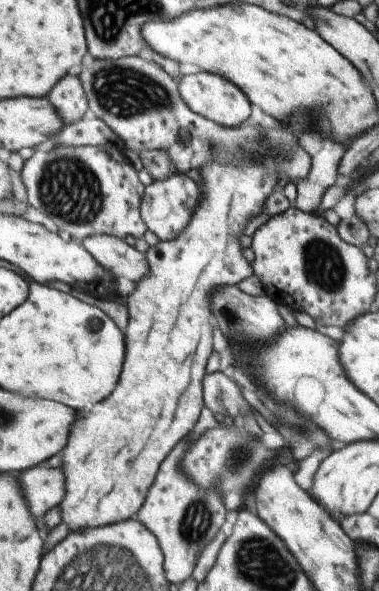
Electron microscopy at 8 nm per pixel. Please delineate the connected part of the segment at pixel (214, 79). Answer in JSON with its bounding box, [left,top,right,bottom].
[177,71,249,127]

